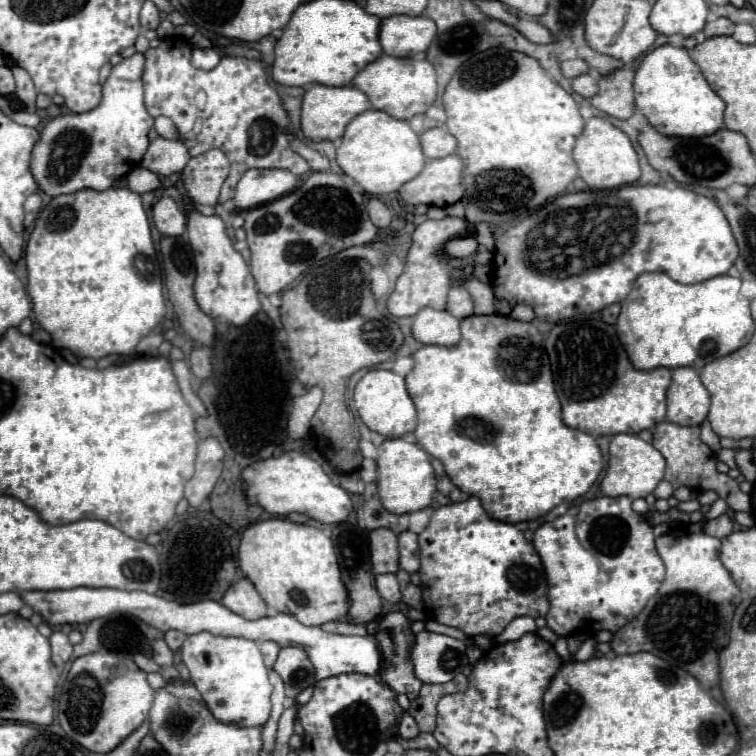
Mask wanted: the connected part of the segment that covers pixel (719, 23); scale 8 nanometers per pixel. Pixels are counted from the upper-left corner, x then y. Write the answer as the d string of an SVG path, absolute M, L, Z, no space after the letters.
M720 17L720 19L716 19L714 23L706 23L706 27L704 27L704 35L706 35L706 37L732 35L732 33L734 33L734 27L736 27L736 25L734 25L730 19Z

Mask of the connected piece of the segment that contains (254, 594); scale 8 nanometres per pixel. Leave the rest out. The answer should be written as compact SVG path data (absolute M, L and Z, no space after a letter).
M246 577L234 581L220 603L244 619L260 619L270 613L268 605Z

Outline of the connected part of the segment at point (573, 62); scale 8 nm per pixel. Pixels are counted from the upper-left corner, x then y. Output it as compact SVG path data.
M570 59L570 61L562 61L560 69L562 69L564 77L574 79L574 77L578 77L582 73L588 73L588 63L582 61L582 59Z

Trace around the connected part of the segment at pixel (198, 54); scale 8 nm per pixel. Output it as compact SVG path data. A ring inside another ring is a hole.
M194 49L192 51L192 65L196 69L204 69L204 71L210 71L218 65L220 61L220 55L212 49Z

